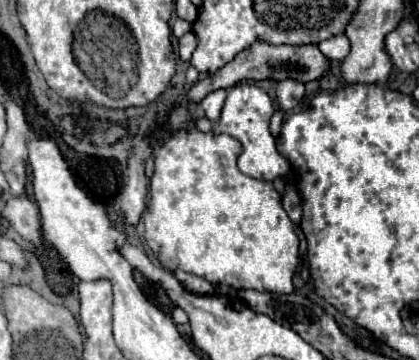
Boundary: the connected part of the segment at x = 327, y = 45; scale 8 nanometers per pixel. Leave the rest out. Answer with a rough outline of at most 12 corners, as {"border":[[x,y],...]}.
{"border":[[346,35],[318,43],[324,57],[342,61],[350,51]]}

